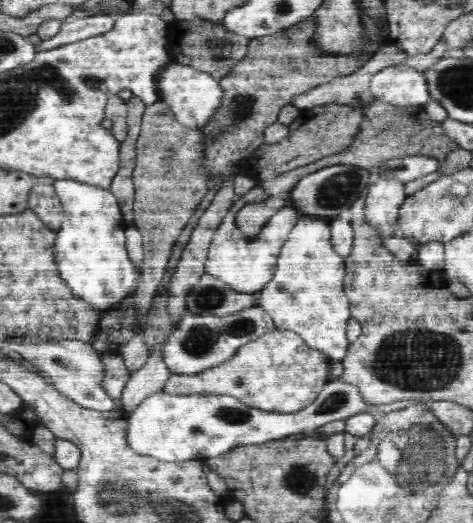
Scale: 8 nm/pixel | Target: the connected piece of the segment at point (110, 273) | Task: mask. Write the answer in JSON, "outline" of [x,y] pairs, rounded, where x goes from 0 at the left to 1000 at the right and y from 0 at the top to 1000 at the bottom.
{"outline":[[[121,340],[112,352],[127,377],[140,417],[121,440],[116,453],[116,495],[125,507],[125,522],[137,545],[150,549],[154,564],[178,576],[182,583],[199,587],[207,598],[226,598],[243,583],[285,560],[296,541],[298,512],[288,511],[271,489],[266,476],[264,436],[268,423],[260,417],[247,379],[228,363],[180,348],[159,346],[152,340]]]}

